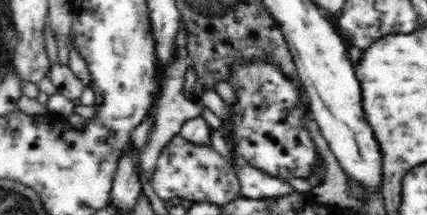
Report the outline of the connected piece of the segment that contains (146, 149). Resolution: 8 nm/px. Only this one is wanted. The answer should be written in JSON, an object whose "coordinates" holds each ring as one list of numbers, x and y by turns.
{"coordinates":[[184,21,179,24,179,34,175,38,175,48,178,49,178,55,175,56,174,63,167,70,166,80,163,82,161,88,162,98,157,104,157,109,153,114,153,125,151,131,148,133,147,143,142,147,139,154,139,163,142,173,149,180,154,173,157,160,160,158,160,152,162,148,174,138,174,135,178,135,182,124,190,118,196,118,201,116,201,104,196,99,187,100,184,96,184,76,186,76,186,70,190,66,190,60,188,56,188,41,186,41,186,34,184,32]]}

